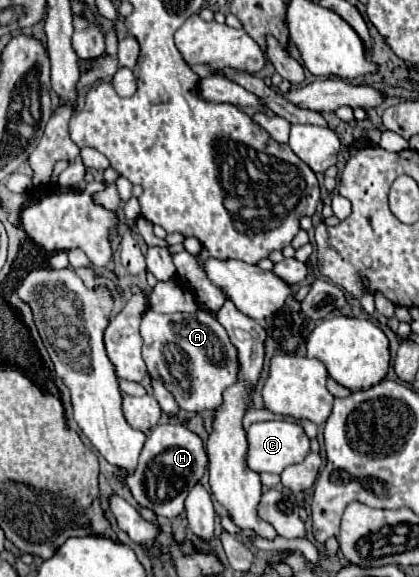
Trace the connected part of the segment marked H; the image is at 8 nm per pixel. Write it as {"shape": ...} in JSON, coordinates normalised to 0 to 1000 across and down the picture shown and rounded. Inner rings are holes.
{"shape":[[[372,735],[329,797],[329,815],[305,825],[282,815],[310,846],[320,867],[334,877],[358,880],[382,898],[420,898],[439,884],[439,867],[449,853],[477,835],[496,811],[496,790],[487,766],[473,752],[453,749],[439,735]]]}

